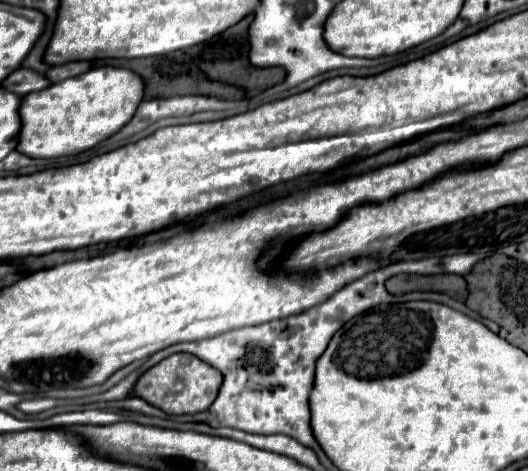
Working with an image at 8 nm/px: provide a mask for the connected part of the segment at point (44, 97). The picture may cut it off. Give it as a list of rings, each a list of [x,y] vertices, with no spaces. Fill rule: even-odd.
[[[98,67],[82,73],[80,77],[72,77],[68,81],[60,81],[50,85],[48,89],[40,93],[28,93],[28,97],[22,97],[20,101],[20,133],[18,133],[18,145],[16,151],[34,157],[34,159],[50,159],[50,157],[62,157],[86,151],[94,147],[96,143],[104,141],[106,137],[114,135],[120,127],[124,127],[132,113],[136,113],[136,105],[140,105],[140,77],[128,69],[118,67]]]

